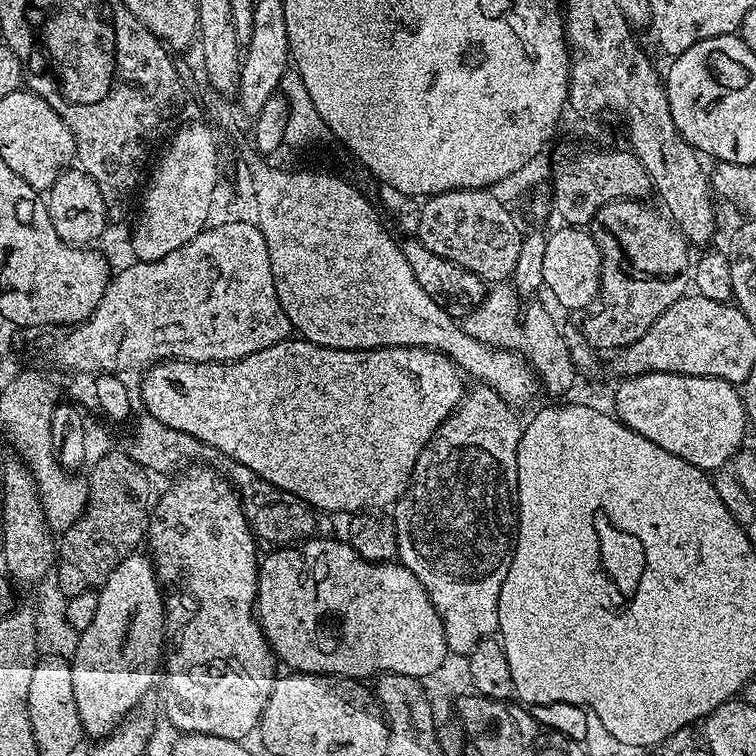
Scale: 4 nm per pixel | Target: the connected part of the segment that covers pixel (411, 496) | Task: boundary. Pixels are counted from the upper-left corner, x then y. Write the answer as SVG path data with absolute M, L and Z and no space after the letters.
M476 386L473 392L471 389L460 401L456 411L446 417L442 426L438 426L438 430L430 438L430 442L426 442L422 454L418 454L418 462L412 471L412 481L409 482L408 489L401 494L400 499L396 501L390 512L390 519L394 522L398 534L396 554L399 563L403 564L406 570L410 570L410 574L414 574L418 578L418 582L422 582L430 602L442 618L449 653L456 655L457 652L460 658L467 657L479 640L495 637L500 630L498 626L498 598L502 590L502 582L506 582L506 574L512 565L512 554L518 527L516 491L518 490L518 442L522 431L522 420L516 417L516 412L517 409L505 402L493 388Z

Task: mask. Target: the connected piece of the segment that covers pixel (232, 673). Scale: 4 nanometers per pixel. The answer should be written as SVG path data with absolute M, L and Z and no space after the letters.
M197 462L176 477L160 501L155 501L146 533L146 552L164 593L166 659L162 664L162 712L181 733L201 732L244 742L259 729L266 698L270 698L270 690L278 679L278 661L256 619L261 562L261 557L256 556L258 539L248 524L239 494L222 473Z

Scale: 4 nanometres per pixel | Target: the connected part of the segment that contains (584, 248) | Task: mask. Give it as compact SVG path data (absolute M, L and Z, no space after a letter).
M560 226L556 233L551 233L546 240L542 274L543 287L552 291L562 307L591 309L600 295L600 251L591 231L580 226Z

